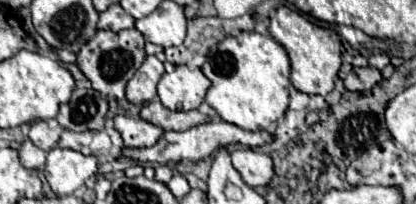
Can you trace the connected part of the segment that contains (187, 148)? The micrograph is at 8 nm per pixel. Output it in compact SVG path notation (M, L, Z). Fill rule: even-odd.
M209 121L209 123L201 123L201 125L195 125L187 131L165 131L159 141L151 147L141 147L141 149L131 149L131 147L123 147L121 149L121 155L125 159L131 159L131 161L141 161L141 163L177 163L177 161L201 161L201 159L207 159L211 157L213 151L217 151L219 147L225 147L225 145L231 145L231 143L243 143L243 145L249 145L249 147L257 147L257 145L263 145L263 143L269 143L273 141L273 135L267 133L267 131L245 131L233 123L227 123L227 121Z

